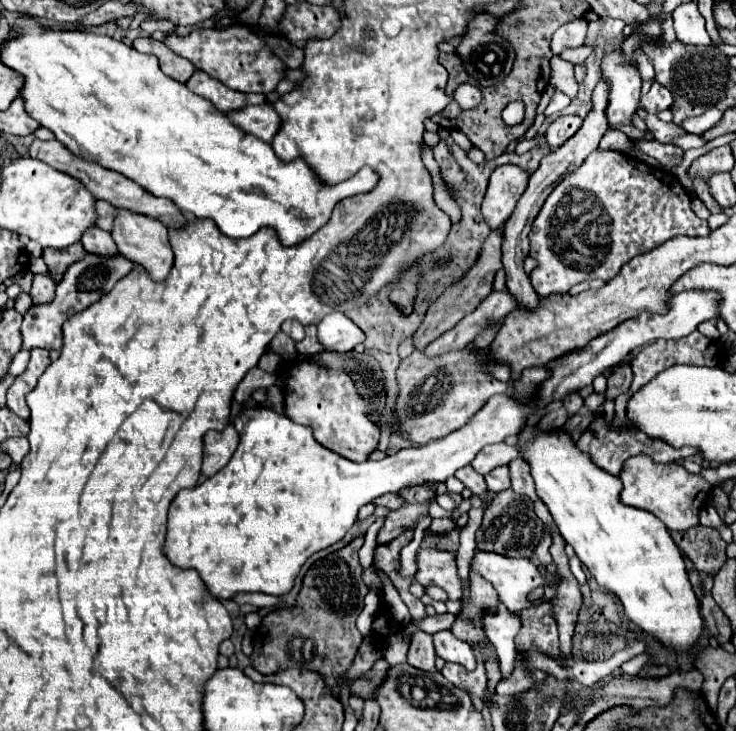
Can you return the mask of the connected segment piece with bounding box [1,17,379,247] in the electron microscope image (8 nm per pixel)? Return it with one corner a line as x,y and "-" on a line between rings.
19,17
17,19
17,25
13,27
13,31
19,31
21,37
5,43
3,51
1,51
1,61
15,69
17,73
23,75
25,79
25,85
21,89
21,97
25,99
25,109
27,113
39,121
43,127
51,129
57,137
57,141
61,141
63,145
67,145
73,153
79,153
79,157
87,159
87,161
95,161
111,171
117,171
121,175
125,175
127,179
135,181
137,185
141,185
145,191
149,191
151,195
155,197
165,197
169,201
173,201
179,209
183,209
183,213
187,215
193,215
197,219
211,219
215,221
215,225
219,227
219,231
227,237
233,237
233,239
241,239
241,237
251,237
253,233
257,233
261,227
271,227
275,229
277,237
279,237
279,243
285,245
285,247
293,247
297,245
299,241
305,241
309,237
309,233
315,233
317,229
321,229
329,219
331,219
331,213
333,213
333,207
347,199
347,197
353,197
353,195
359,195
359,193
369,193
377,183
379,183
379,173
375,173
371,167
363,167
359,169
353,177
337,183
337,185
327,185
319,175
313,173
313,169
307,165
307,161
303,157
297,157
289,163
281,161
275,151
271,149
269,143
261,141
259,137
255,135
249,135
245,133
243,129
239,129
229,117
225,117
225,113
221,113
211,101
195,95
193,91
189,91
183,83
167,77
161,69
159,69
159,63
155,57
151,55
143,55
139,51
135,51
133,47
127,47
125,43
121,41
115,41
113,37
107,37
107,35
95,35
95,33
83,33
83,31
49,31
45,27
41,27
35,19
31,17

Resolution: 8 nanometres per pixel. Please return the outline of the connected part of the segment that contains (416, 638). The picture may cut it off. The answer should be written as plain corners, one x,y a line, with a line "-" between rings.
415,633
409,647
407,663
421,671
435,671
435,659
437,655
433,647
433,637
427,633

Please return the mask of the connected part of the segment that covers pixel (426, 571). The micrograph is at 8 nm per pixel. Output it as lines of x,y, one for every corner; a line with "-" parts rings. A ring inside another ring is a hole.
419,549
417,557
419,569
415,573
415,581
423,587
439,585
447,591
449,599
461,599
463,597
463,581
457,573
455,565
455,553
437,551
437,549

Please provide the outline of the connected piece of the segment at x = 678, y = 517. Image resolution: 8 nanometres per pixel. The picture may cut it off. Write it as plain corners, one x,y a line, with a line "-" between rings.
635,455
635,457
627,459
619,477
623,479
621,501
623,501
625,505
639,507
639,509
645,509
645,511
653,513
655,517
659,517
659,519
665,523
665,527
667,527
669,531
687,531
687,529
691,529
691,527
697,527
697,525
699,525
699,513
701,513
701,509
707,505
707,501
709,501
709,491
713,489
711,483
707,483
701,475
689,473
681,463
655,463
655,461
651,461
651,457
647,457
647,455

